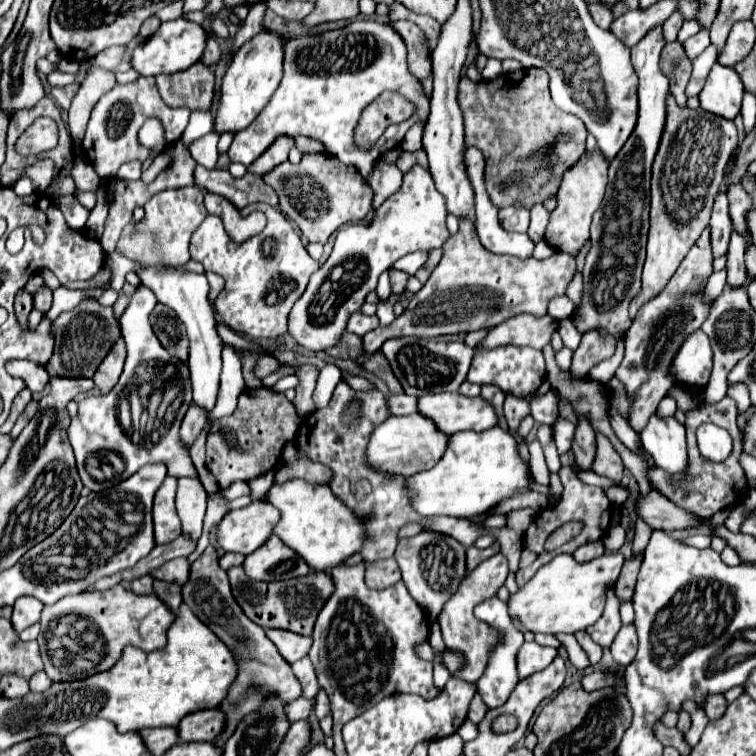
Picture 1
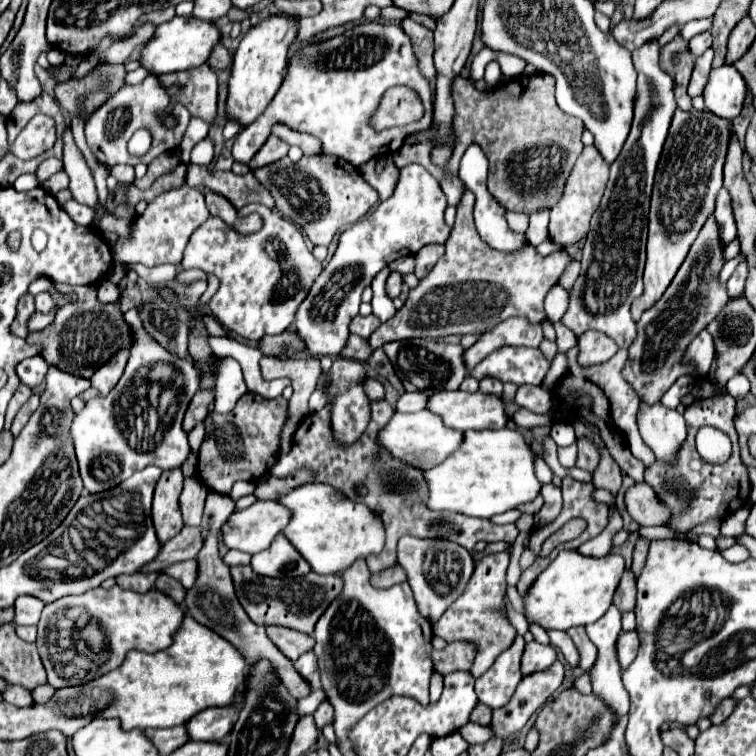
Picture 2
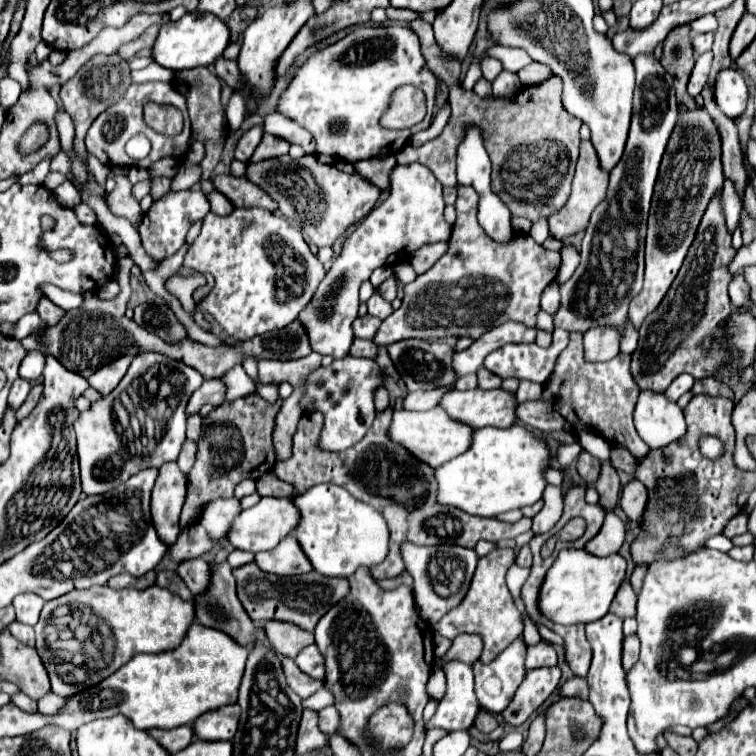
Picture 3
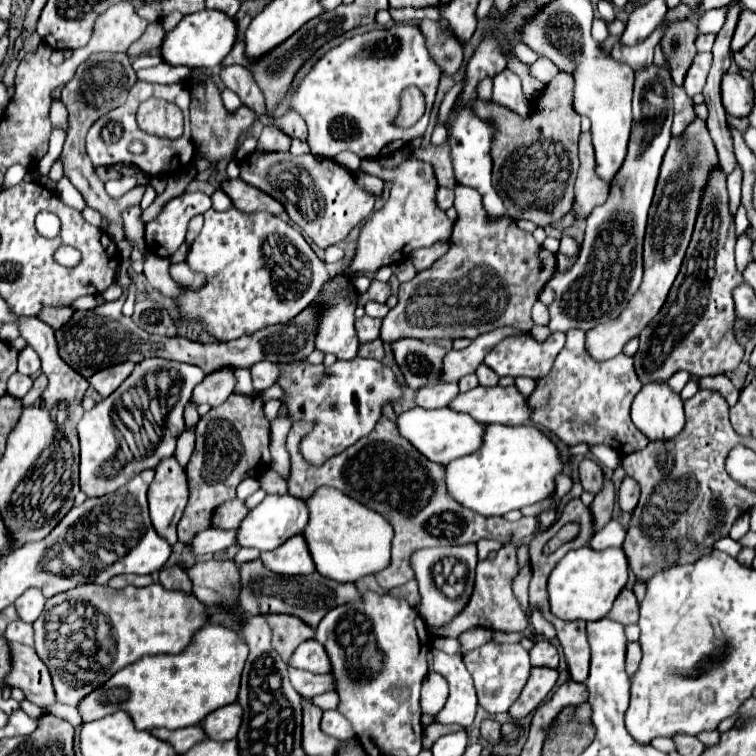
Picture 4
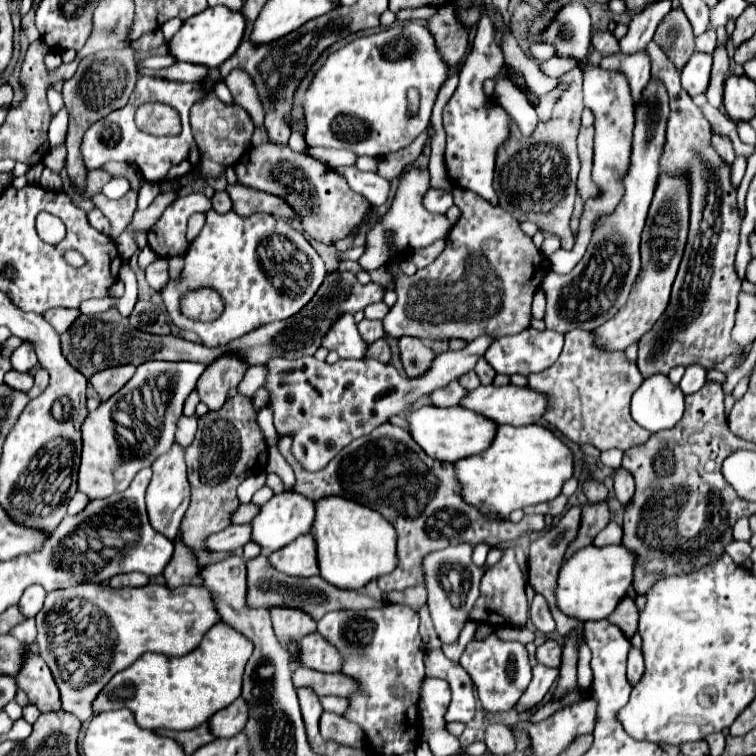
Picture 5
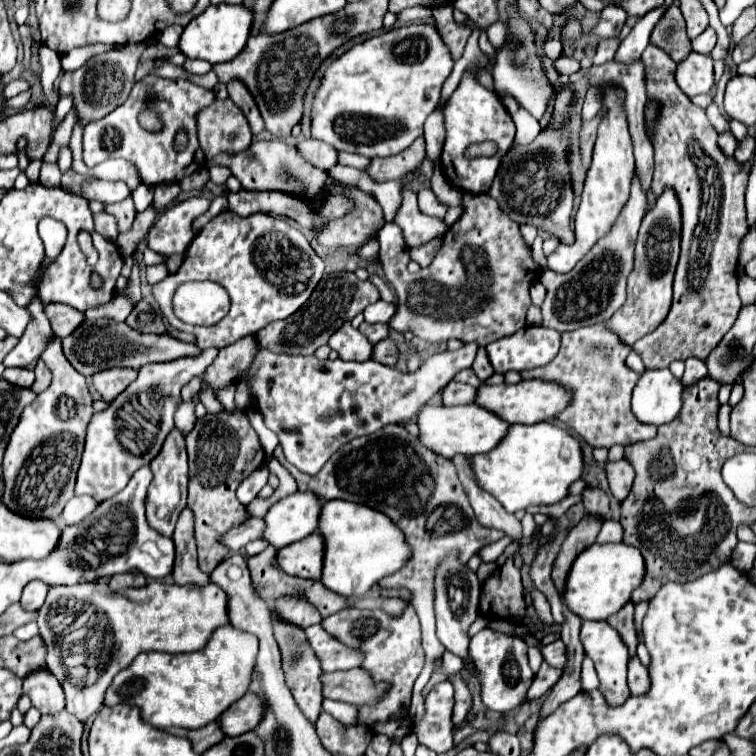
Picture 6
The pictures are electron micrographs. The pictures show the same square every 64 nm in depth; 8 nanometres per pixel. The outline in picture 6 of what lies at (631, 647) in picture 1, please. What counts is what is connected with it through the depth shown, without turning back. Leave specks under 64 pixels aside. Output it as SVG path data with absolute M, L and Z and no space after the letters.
M638 656L628 660L628 686L634 696L648 690L648 668L638 660Z

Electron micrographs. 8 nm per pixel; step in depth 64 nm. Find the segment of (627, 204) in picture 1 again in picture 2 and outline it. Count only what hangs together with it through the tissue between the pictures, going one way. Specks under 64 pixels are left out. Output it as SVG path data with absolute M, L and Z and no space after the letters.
M650 40L644 46L636 48L632 52L634 68L638 72L638 92L636 92L636 106L634 106L634 122L630 136L620 152L620 156L610 166L610 180L608 188L604 192L604 198L598 206L598 210L592 216L590 232L586 236L584 244L584 258L582 258L582 272L580 278L574 284L574 290L570 292L570 306L562 318L562 322L574 330L578 336L586 330L600 330L616 340L619 348L628 348L632 342L632 336L636 336L636 324L630 316L630 304L634 298L642 294L642 270L644 270L644 258L646 258L646 232L648 232L648 206L650 206L650 192L654 182L656 164L660 158L660 148L664 146L668 124L672 120L672 112L676 108L674 100L674 80L660 70L658 66L658 40Z

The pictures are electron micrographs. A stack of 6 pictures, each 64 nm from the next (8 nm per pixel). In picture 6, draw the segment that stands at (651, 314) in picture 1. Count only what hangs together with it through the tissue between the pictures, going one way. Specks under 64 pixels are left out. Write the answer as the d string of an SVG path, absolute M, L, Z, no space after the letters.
M648 46L642 52L642 60L648 70L648 96L662 102L660 116L656 122L656 130L652 134L654 144L654 178L652 178L652 194L658 196L666 186L674 188L678 194L678 200L682 204L682 216L684 216L684 234L682 234L682 252L680 262L674 276L674 300L668 316L662 320L662 324L642 340L638 340L632 348L640 354L646 370L660 370L668 368L674 360L688 360L688 358L700 358L706 360L708 354L718 346L718 342L724 338L724 334L732 328L742 302L738 296L738 252L740 242L746 228L746 212L744 212L744 188L748 184L750 174L750 162L744 164L744 168L736 168L736 160L722 154L722 150L716 144L716 130L706 118L706 112L692 104L692 100L678 88L674 72L676 62L670 60L666 52L662 52L658 46Z

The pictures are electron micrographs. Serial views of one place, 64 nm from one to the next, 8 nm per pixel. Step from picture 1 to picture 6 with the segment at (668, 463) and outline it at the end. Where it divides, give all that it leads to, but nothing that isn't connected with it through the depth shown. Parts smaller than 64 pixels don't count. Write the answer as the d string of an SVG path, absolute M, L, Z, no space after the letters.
M668 368L644 372L632 392L632 412L642 424L662 426L682 410L682 386Z

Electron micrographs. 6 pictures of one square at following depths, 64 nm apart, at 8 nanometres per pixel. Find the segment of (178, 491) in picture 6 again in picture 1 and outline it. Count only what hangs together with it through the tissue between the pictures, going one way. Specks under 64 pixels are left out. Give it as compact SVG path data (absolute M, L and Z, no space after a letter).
M166 476L164 484L154 498L154 540L156 544L168 544L180 534L180 520L174 508L176 478Z

